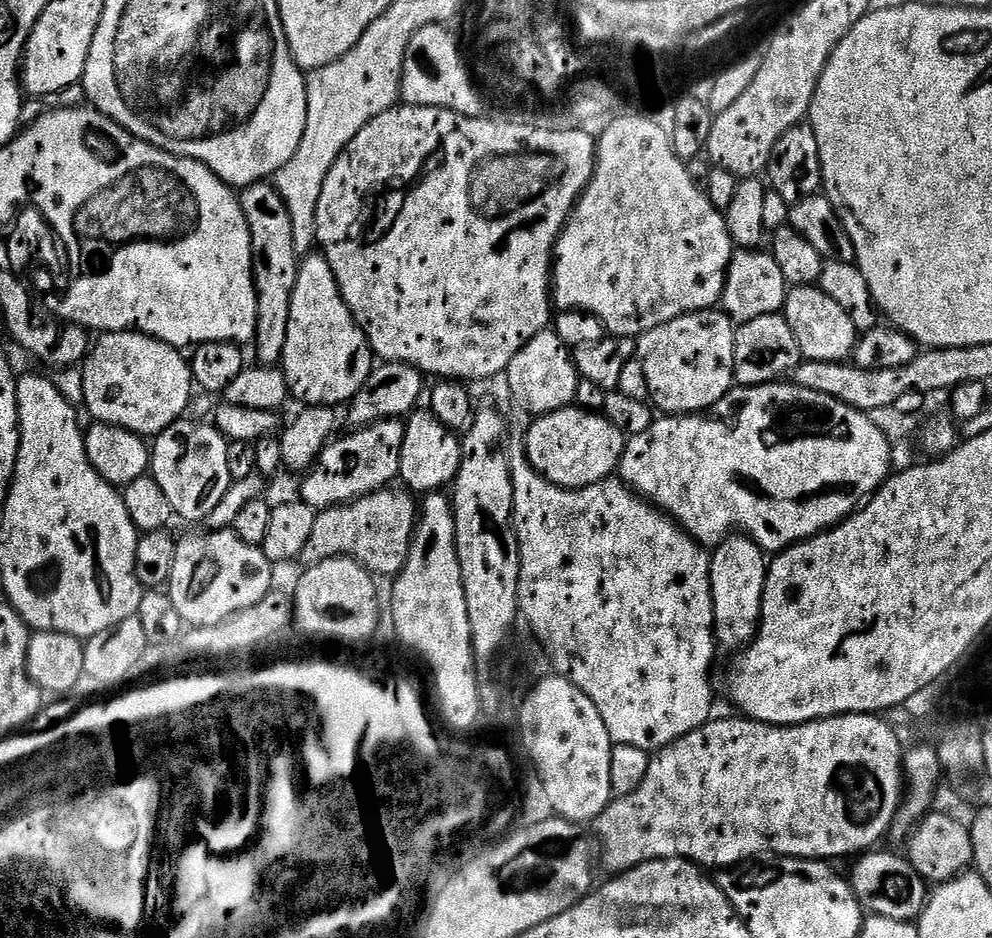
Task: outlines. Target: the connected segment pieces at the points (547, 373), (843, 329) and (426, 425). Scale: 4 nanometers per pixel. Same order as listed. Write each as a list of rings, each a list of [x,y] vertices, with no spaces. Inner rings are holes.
[[[550,328],[538,333],[514,356],[506,375],[512,400],[534,416],[569,407],[575,401],[580,381],[572,362],[571,349]]]
[[[819,286],[792,288],[784,303],[782,315],[790,330],[794,330],[794,338],[798,338],[800,355],[804,360],[839,364],[855,353],[858,333],[854,322],[850,322],[842,306],[838,306],[838,302],[829,298]]]
[[[417,410],[407,417],[404,429],[406,430],[406,438],[402,438],[402,462],[400,463],[399,483],[409,493],[427,494],[429,492],[438,492],[447,489],[453,483],[460,469],[462,462],[462,440],[453,429],[448,428],[442,422],[438,422],[438,418],[431,410]]]

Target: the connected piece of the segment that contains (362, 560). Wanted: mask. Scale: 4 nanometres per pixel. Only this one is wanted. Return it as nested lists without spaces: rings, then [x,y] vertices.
[[[392,491],[372,492],[348,504],[317,511],[314,531],[310,534],[310,542],[306,542],[303,563],[311,566],[335,556],[347,556],[377,577],[392,578],[399,574],[408,557],[412,533],[416,530],[418,504],[412,501],[415,499],[407,491]]]

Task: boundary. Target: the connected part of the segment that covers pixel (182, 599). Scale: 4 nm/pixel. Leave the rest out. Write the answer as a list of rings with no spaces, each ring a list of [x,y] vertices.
[[[232,530],[201,533],[201,536],[188,536],[177,543],[174,570],[166,585],[178,614],[182,614],[185,625],[192,628],[214,626],[262,602],[274,588],[274,566],[266,558],[263,547],[242,542]]]

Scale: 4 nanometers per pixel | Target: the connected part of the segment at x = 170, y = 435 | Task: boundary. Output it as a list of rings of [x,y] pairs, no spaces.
[[[181,418],[171,424],[160,435],[155,437],[150,448],[150,474],[162,486],[167,500],[170,501],[173,513],[184,520],[196,520],[203,522],[206,514],[218,506],[218,501],[226,495],[226,490],[231,486],[233,480],[230,478],[230,469],[226,462],[226,450],[229,441],[211,423],[199,424],[196,420]]]

